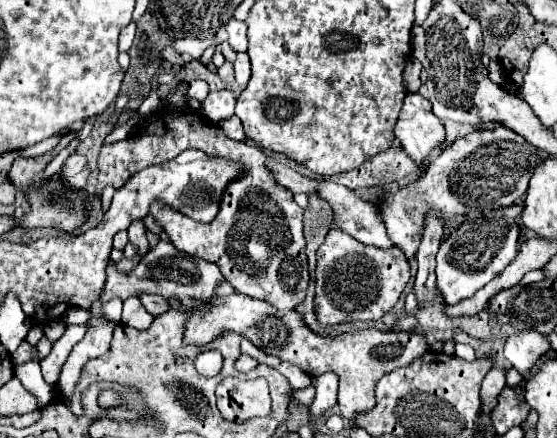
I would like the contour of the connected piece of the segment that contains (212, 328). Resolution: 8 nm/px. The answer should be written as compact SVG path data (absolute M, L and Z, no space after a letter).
M236 293L232 297L212 297L210 299L212 309L210 313L204 315L190 315L190 321L186 325L186 335L184 335L184 343L196 343L196 345L204 345L210 343L212 339L216 339L218 335L222 335L222 331L238 331L240 335L248 337L258 349L262 349L268 355L276 355L286 363L292 363L296 367L300 367L304 373L308 373L310 377L318 377L322 373L336 373L340 377L340 391L338 391L338 409L340 413L352 421L352 417L358 411L366 411L370 407L374 407L374 387L378 383L378 379L382 379L386 373L398 369L398 367L406 367L410 361L414 361L416 357L422 357L428 351L428 343L422 335L418 333L406 333L406 331L382 331L382 329L362 329L362 331L354 331L354 333L344 333L344 335L336 335L336 337L324 337L314 333L306 321L302 319L302 313L296 311L280 311L276 309L272 303L266 303L262 299L254 299L242 293Z

